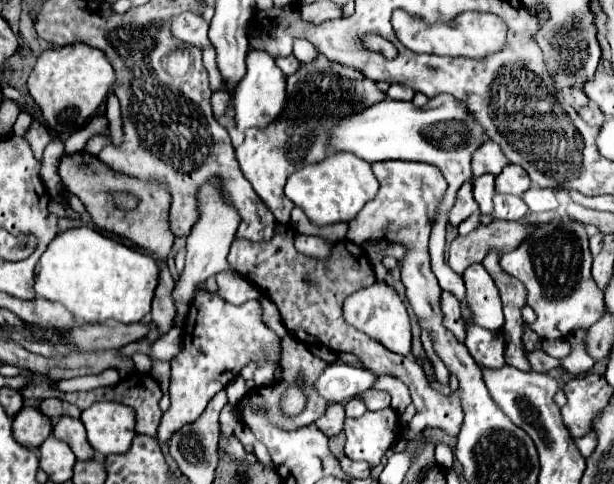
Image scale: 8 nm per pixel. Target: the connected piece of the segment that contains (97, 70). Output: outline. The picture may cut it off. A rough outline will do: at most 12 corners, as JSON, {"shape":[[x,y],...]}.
{"shape":[[85,43],[37,57],[27,89],[47,125],[87,125],[115,81]]}

